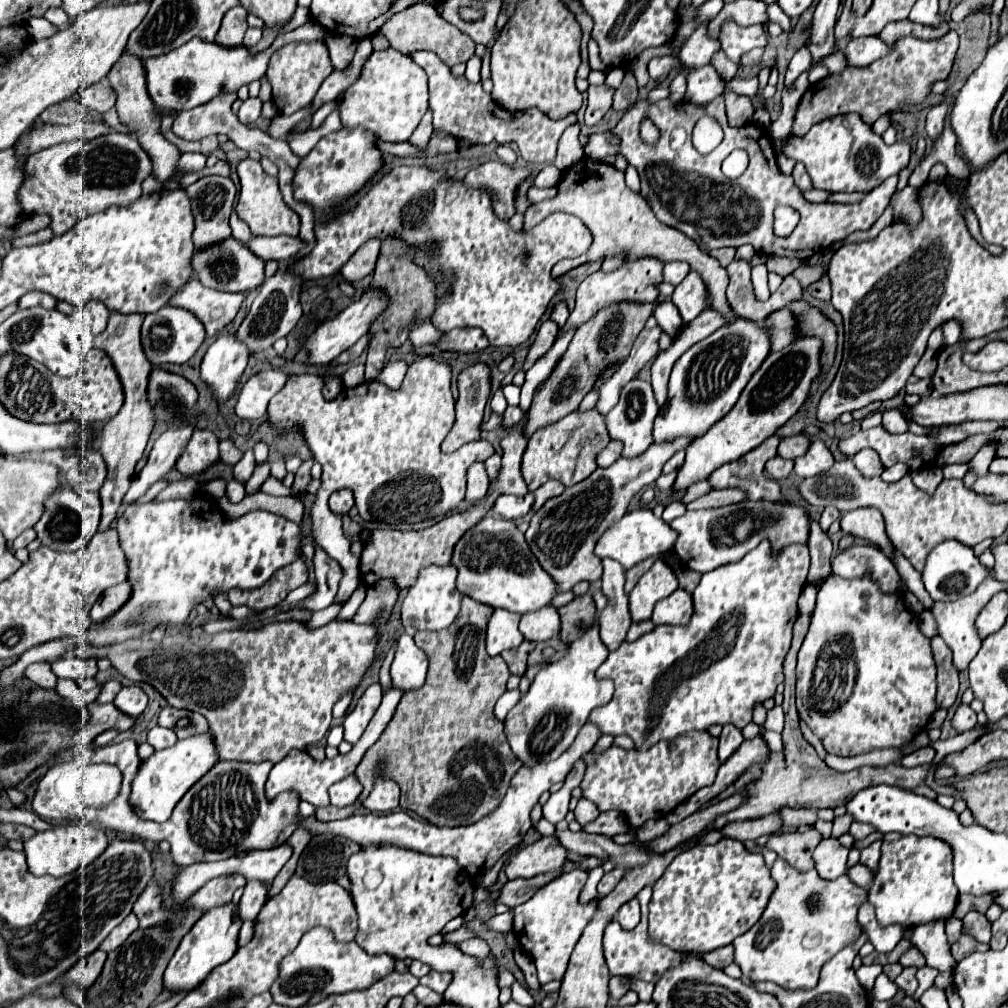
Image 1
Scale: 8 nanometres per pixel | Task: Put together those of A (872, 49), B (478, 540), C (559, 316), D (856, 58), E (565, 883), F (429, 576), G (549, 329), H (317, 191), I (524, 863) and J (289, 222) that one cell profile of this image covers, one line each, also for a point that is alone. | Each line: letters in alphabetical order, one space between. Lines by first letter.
A D
B
C
E
F
G
H
I
J

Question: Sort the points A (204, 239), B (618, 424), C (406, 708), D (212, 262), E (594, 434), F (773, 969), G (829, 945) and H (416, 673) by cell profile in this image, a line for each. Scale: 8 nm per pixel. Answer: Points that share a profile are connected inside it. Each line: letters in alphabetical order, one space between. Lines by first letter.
A
B
C
D
E
F G
H

